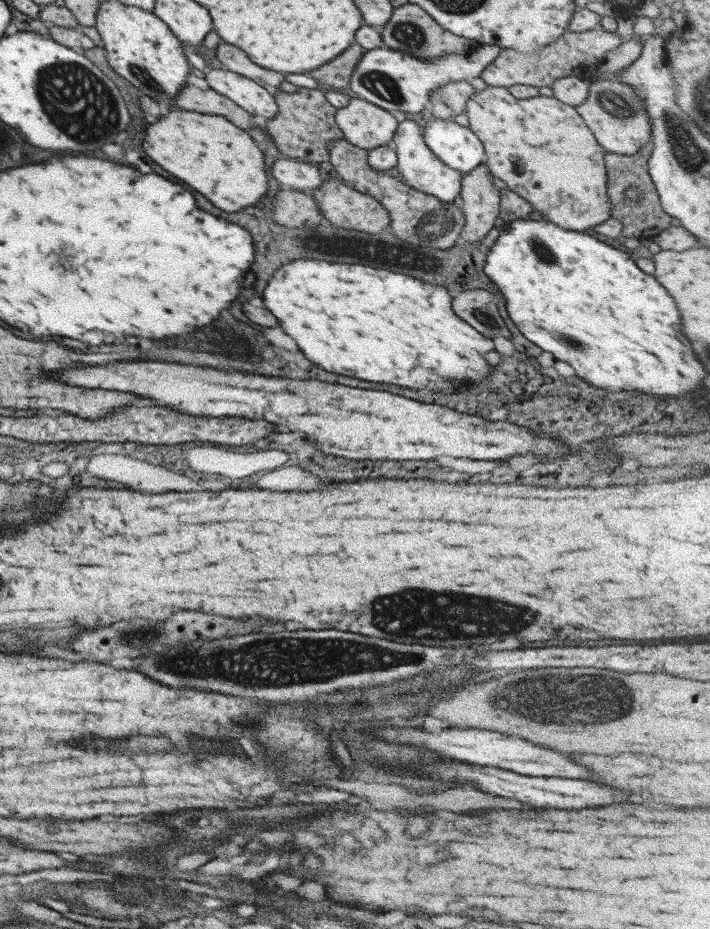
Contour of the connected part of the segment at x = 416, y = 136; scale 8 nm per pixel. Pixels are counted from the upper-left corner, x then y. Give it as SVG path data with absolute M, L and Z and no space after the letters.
M406 119L397 126L391 145L397 154L397 166L393 172L412 188L437 196L445 203L452 203L461 192L461 180L464 174L446 166L426 144L423 127L416 121Z

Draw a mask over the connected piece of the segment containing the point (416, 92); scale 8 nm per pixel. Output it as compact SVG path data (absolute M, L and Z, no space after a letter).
M480 44L468 54L448 53L430 60L419 59L390 47L365 50L352 73L348 91L351 95L387 111L400 110L400 112L418 114L426 108L433 90L455 80L470 81L476 76L481 76L484 68L502 50L504 48L493 44Z

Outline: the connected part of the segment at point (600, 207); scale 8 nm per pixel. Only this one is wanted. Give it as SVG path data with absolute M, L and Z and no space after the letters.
M487 86L483 91L475 92L471 96L470 100L468 100L465 114L468 116L470 130L482 141L485 152L484 161L490 167L491 174L503 180L508 189L525 198L533 206L533 210L538 210L542 216L548 218L548 221L553 222L560 228L581 232L587 228L594 228L597 224L602 224L611 217L611 202L607 195L607 168L604 158L606 150L596 142L596 137L589 128L586 128L587 124L577 113L575 107L563 104L555 97L546 98L546 96L542 95L518 99L512 96L507 88Z

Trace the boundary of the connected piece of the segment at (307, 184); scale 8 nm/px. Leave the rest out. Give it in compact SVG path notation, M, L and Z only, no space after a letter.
M283 155L274 161L271 172L283 188L300 190L307 194L320 188L324 181L318 168L298 159L285 159Z

